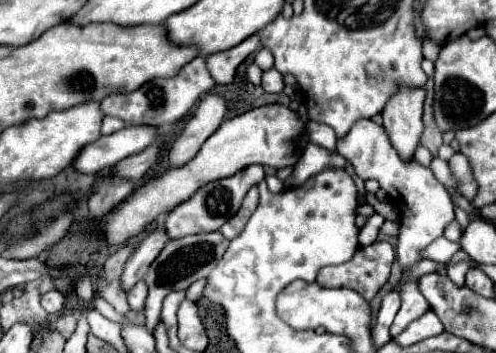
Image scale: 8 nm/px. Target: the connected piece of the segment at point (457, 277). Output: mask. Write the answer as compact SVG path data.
M459 262L458 264L448 268L447 275L457 286L462 287L465 285L466 273L472 266L473 264L470 262Z

